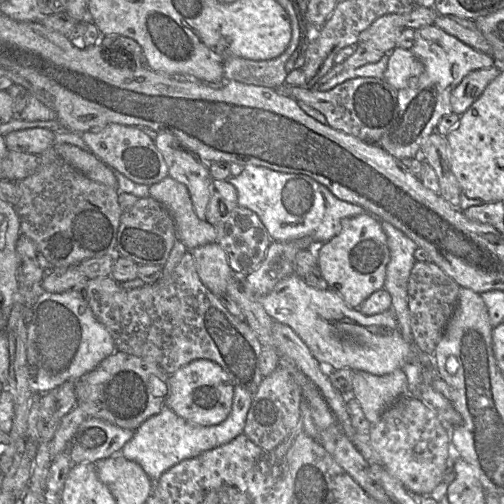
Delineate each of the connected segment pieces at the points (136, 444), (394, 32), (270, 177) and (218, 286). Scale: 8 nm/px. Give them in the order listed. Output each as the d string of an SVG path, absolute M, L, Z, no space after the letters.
M235 386L229 415L221 423L212 426L201 426L188 422L165 404L158 414L145 420L135 431L134 436L117 452L126 459L140 464L154 484L165 471L175 464L226 444L242 434L252 398L253 394L242 387Z
M386 14L377 18L359 34L360 43L371 43L383 53L389 53L397 45L397 39L405 28L402 14Z
M246 165L238 176L229 177L227 182L237 191L238 205L257 214L273 241L309 237L318 246L339 233L344 219L370 213L359 205L338 199L324 185L302 174Z
M217 242L191 250L202 283L217 297L226 293L229 279L235 273L224 250Z

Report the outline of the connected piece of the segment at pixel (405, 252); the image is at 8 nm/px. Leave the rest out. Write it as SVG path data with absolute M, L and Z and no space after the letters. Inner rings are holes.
M374 216L380 223L390 251L390 260L386 267L384 288L391 296L391 309L396 317L400 333L404 340L412 343L408 307L408 281L416 262L414 251L417 244L402 231L379 216Z

